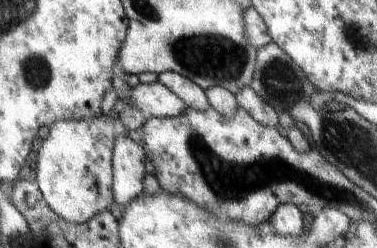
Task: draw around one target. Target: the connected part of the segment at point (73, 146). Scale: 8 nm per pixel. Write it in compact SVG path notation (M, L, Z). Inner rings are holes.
M119 99L108 115L88 117L88 119L58 119L50 125L50 133L42 143L36 157L36 184L46 204L62 220L69 223L90 221L96 213L106 210L113 204L113 169L112 157L115 138L121 134L119 114L125 107Z

